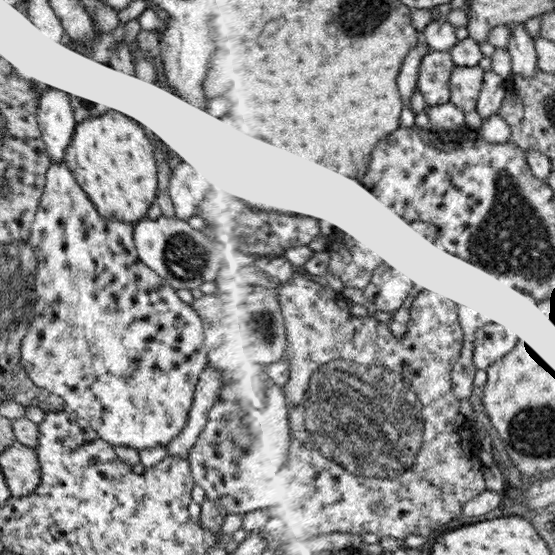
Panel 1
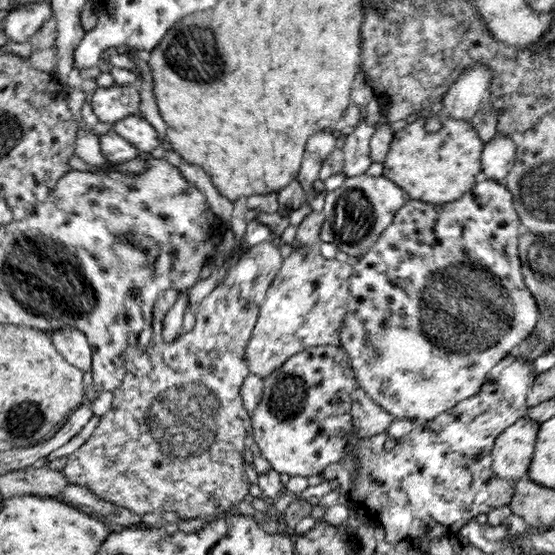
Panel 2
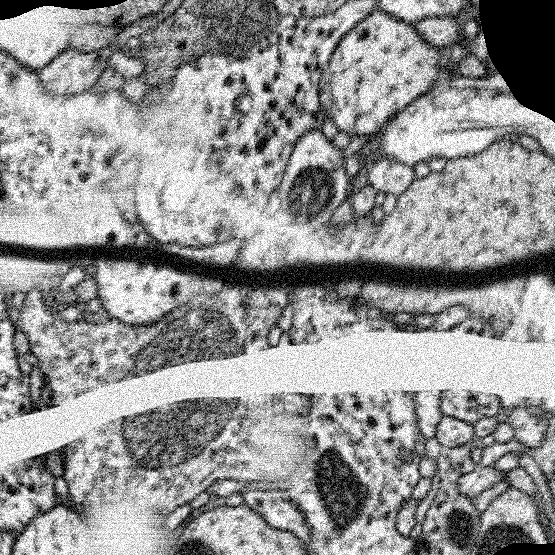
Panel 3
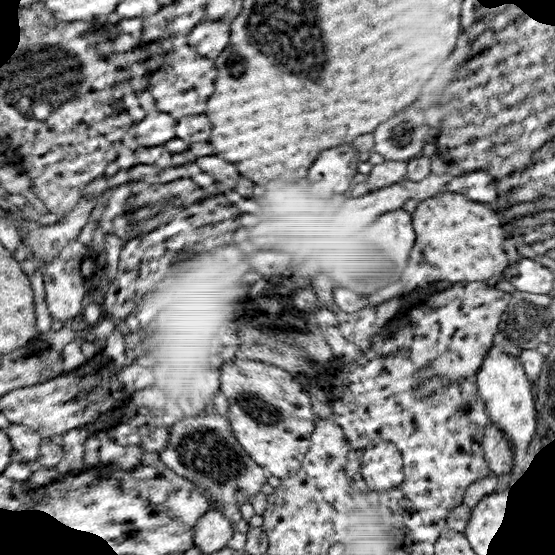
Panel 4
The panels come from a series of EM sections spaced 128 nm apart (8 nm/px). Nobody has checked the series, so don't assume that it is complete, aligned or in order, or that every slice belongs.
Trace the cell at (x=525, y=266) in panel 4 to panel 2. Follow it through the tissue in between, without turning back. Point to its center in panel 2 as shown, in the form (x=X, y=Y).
(x=498, y=153)

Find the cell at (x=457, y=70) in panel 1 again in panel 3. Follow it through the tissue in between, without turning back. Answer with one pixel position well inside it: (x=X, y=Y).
(x=452, y=433)

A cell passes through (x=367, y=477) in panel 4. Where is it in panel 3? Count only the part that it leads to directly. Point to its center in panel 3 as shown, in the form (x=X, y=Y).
(x=213, y=150)

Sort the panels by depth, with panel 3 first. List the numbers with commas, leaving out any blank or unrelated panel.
3, 1, 2, 4

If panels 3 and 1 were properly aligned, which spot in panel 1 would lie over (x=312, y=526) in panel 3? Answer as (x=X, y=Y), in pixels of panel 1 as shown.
(x=532, y=283)

